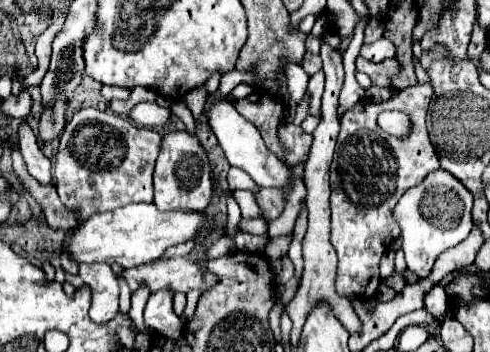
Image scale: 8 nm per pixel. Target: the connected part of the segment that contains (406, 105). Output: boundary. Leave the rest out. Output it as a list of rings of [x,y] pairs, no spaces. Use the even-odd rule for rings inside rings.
[[[414,84],[400,90],[388,102],[360,100],[340,120],[340,134],[330,166],[330,206],[332,206],[332,234],[330,242],[338,254],[336,292],[340,296],[364,296],[372,278],[378,278],[378,264],[382,254],[400,236],[400,228],[392,218],[392,210],[400,196],[420,184],[424,176],[440,168],[436,150],[426,130],[426,110],[432,98],[430,84]],[[384,110],[400,110],[410,116],[412,128],[404,138],[384,132],[376,118]]]

